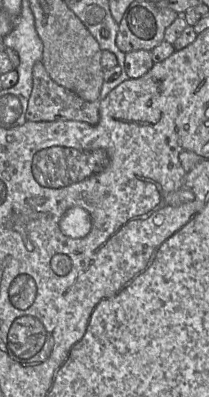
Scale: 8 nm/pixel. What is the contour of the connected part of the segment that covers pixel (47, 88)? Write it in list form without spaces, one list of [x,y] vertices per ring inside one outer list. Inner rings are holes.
[[[42,61],[32,71],[32,92],[26,110],[30,122],[82,121],[96,125],[100,119],[100,101],[86,101],[54,82]]]

